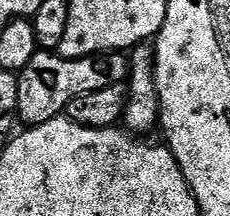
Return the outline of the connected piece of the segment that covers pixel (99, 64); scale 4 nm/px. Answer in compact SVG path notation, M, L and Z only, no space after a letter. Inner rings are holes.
M39 50L31 62L17 77L19 102L17 115L25 126L52 125L68 109L79 94L91 94L95 90L107 90L107 86L125 84L129 79L129 58L125 52L111 52L100 56L68 60L53 50Z

